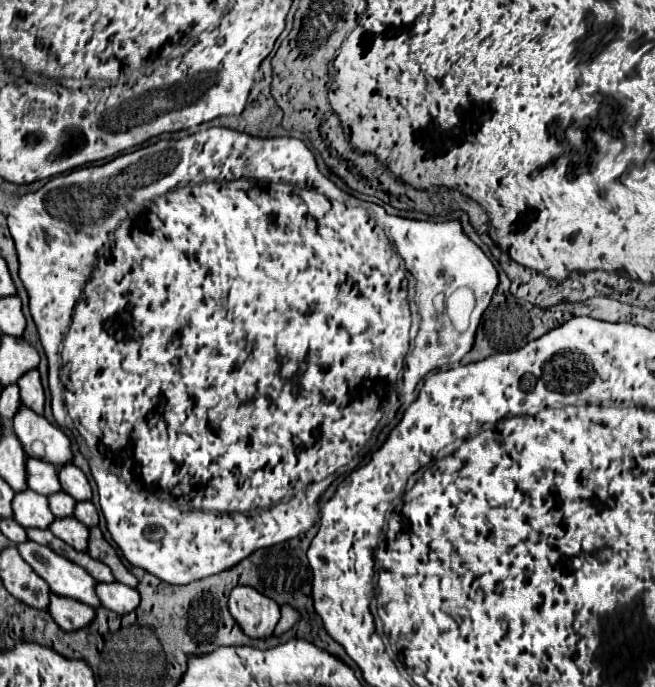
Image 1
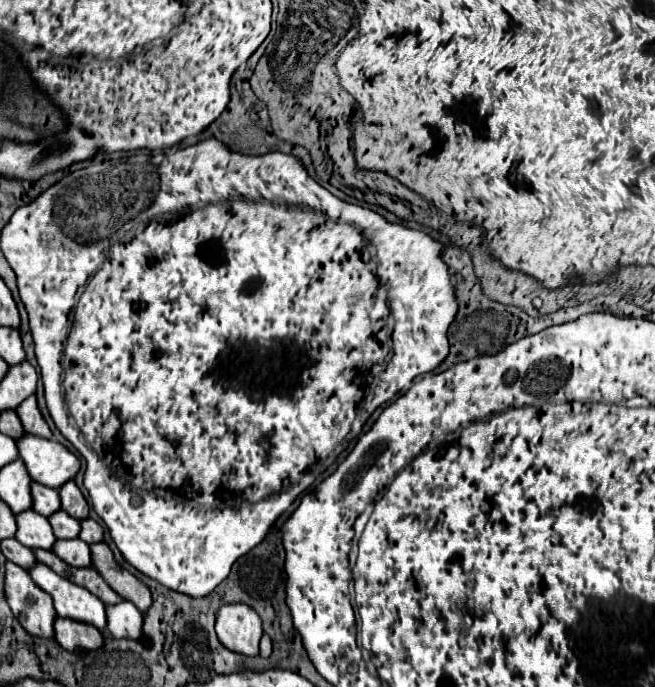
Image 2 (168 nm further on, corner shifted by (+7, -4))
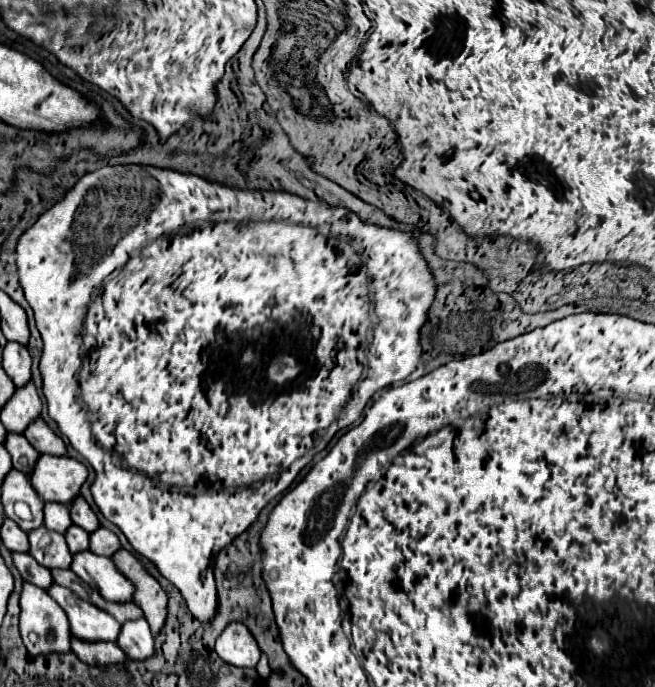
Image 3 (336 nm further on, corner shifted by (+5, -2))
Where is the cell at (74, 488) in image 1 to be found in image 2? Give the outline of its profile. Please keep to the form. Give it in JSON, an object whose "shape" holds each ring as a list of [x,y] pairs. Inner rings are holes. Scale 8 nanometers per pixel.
{"shape":[[[69,480],[69,484],[63,484],[59,488],[59,496],[61,496],[61,508],[69,516],[73,516],[77,520],[83,520],[89,516],[89,504],[73,480]]]}

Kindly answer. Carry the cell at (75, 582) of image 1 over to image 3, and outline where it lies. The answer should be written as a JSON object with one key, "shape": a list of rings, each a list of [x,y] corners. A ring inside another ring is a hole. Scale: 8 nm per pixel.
{"shape":[[[53,584],[47,592],[65,610],[65,614],[71,622],[71,632],[77,640],[83,640],[83,642],[117,642],[121,624],[115,622],[113,616],[99,610],[91,602],[77,598],[75,594],[71,594],[71,590],[67,590],[59,584]]]}

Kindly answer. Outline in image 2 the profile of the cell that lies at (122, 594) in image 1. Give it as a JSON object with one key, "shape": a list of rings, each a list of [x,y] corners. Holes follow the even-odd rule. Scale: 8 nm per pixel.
{"shape":[[[123,600],[121,604],[105,606],[107,630],[115,638],[139,638],[143,626],[143,614],[135,604]]]}

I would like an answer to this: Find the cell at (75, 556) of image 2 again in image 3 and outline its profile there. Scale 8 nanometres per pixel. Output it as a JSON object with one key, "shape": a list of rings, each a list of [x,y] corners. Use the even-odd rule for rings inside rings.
{"shape":[[[91,550],[73,556],[71,570],[91,588],[99,590],[109,602],[131,602],[135,586],[119,572],[115,562],[107,556],[97,556]]]}

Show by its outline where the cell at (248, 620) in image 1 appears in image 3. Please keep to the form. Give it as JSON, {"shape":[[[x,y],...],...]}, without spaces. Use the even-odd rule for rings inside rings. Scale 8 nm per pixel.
{"shape":[[[231,622],[223,630],[223,634],[217,638],[215,652],[219,654],[221,660],[237,668],[255,668],[261,658],[255,638],[239,622]]]}

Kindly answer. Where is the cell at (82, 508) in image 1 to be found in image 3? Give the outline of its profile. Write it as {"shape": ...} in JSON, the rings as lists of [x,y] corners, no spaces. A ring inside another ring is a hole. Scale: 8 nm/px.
{"shape":[[[103,526],[99,530],[95,530],[89,536],[89,540],[91,540],[91,552],[95,552],[99,556],[113,556],[121,548],[119,538],[111,530],[107,530]]]}

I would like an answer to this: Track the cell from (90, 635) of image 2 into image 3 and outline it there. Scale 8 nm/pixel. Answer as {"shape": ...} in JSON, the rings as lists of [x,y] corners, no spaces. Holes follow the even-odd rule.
{"shape":[[[71,640],[73,652],[89,666],[111,666],[111,664],[127,664],[127,656],[117,644],[111,642],[79,642]]]}

